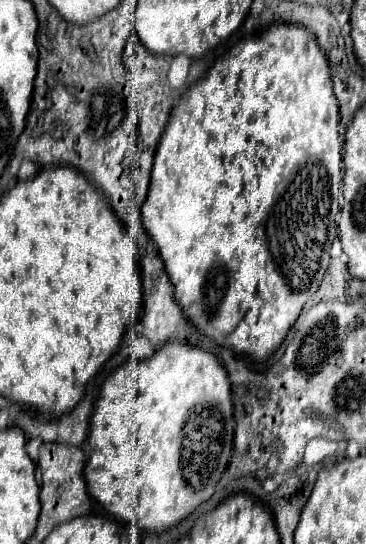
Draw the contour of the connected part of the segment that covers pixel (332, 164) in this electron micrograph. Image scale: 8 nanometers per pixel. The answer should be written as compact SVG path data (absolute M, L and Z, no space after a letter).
M275 24L259 36L248 36L215 62L215 66L181 96L179 106L171 110L167 128L155 152L151 184L143 204L143 226L159 248L165 270L175 288L175 300L183 308L187 320L199 328L201 334L215 340L237 354L267 360L285 340L289 328L295 324L305 302L317 292L329 264L331 242L337 238L335 216L339 212L339 194L343 184L343 146L339 144L339 104L333 94L333 82L327 58L313 34L299 24Z

